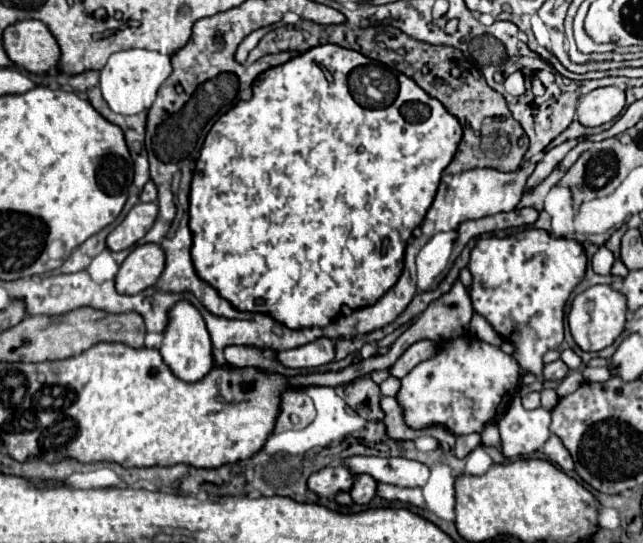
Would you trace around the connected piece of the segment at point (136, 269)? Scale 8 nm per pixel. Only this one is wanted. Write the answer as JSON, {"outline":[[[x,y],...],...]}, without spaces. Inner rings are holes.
{"outline":[[[154,243],[138,245],[120,265],[120,271],[116,275],[116,289],[124,295],[142,293],[158,281],[162,271],[164,251]]]}

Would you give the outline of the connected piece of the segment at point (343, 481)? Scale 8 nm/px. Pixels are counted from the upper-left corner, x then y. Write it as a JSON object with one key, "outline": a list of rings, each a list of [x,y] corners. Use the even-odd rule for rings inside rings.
{"outline":[[[328,465],[312,473],[308,479],[308,487],[322,499],[334,499],[340,491],[350,493],[352,485],[354,485],[354,475],[344,465],[338,465],[338,467]]]}

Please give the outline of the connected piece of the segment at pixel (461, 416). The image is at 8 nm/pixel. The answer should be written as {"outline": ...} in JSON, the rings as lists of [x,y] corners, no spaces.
{"outline":[[[462,335],[446,341],[434,357],[418,363],[406,377],[402,377],[402,387],[396,399],[404,411],[404,423],[410,429],[428,429],[432,425],[442,425],[454,437],[460,437],[470,433],[482,433],[484,427],[492,423],[492,419],[496,421],[498,417],[502,417],[504,409],[512,399],[512,391],[516,393],[520,387],[520,377],[520,365],[512,355],[506,355],[500,347],[494,347],[474,335]]]}

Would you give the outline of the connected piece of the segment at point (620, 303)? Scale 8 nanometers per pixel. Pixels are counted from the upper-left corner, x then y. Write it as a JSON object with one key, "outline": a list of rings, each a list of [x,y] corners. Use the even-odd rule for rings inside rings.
{"outline":[[[594,285],[580,295],[574,297],[570,313],[568,313],[568,325],[570,333],[576,341],[576,345],[582,351],[600,351],[614,343],[614,339],[624,331],[626,323],[626,297],[618,291],[614,291],[610,285]]]}

